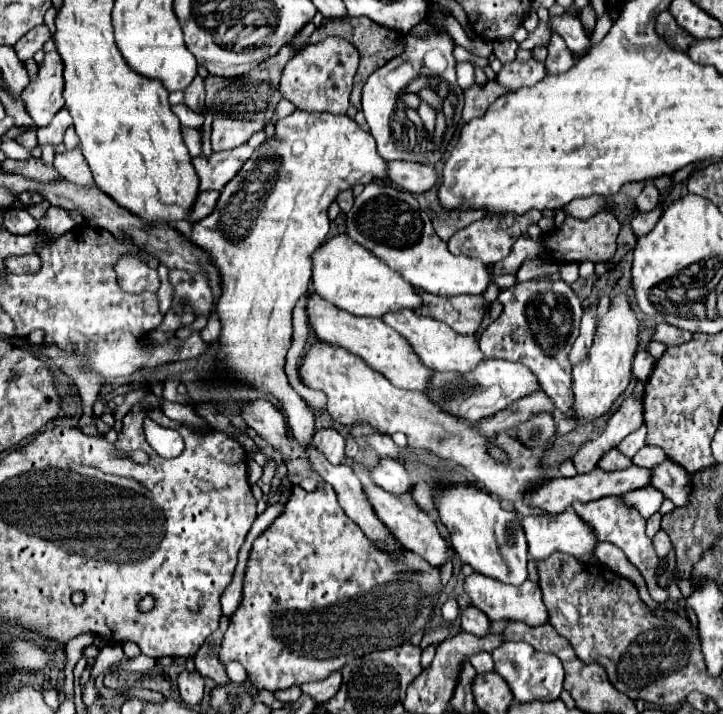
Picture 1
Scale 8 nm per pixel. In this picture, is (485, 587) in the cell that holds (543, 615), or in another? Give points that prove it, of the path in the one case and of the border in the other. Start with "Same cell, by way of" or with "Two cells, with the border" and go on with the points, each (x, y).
Same cell, by way of (512, 598)

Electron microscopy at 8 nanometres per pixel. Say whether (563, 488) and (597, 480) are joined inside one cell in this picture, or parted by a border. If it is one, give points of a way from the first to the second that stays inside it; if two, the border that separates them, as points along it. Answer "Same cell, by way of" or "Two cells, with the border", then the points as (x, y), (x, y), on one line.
Same cell, by way of (581, 492)

